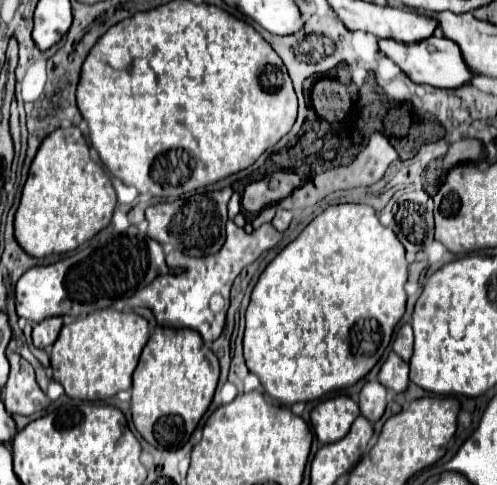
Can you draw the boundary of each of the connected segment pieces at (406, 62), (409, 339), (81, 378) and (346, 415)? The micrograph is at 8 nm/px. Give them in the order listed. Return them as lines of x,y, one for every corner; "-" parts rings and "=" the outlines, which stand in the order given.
434,35
430,37
430,41
420,41
414,45
402,45
398,41
378,41
380,51
386,53
414,83
424,83
424,85
432,85
438,89
458,89
466,83
470,83
470,79
476,75
464,61
460,47
446,39
444,35
=
404,325
404,327
400,327
400,331
398,331
396,339
394,339
392,349
394,349
394,353
400,355
404,361
410,361
410,357
412,357
412,343
414,343
412,327
410,327
410,325
=
102,309
86,315
84,319
76,319
72,325
62,327
56,343
52,345
50,363
54,379
62,383
66,395
72,399
104,401
118,391
132,387
132,373
148,337
148,321
136,313
=
338,395
318,403
312,409
310,419
318,441
322,445
328,445
340,441
350,431
350,425
358,415
360,415
358,403
346,395

